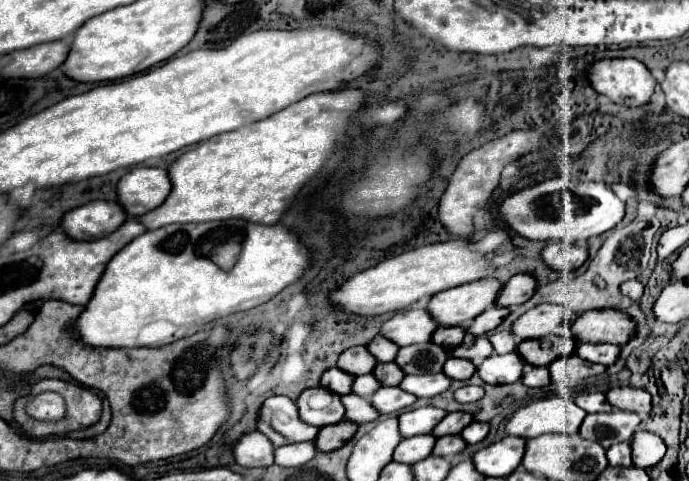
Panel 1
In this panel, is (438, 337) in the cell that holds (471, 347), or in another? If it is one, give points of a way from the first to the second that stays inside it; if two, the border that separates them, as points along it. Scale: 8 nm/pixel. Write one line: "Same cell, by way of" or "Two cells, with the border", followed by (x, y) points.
Two cells, with the border (451, 354), (452, 351), (455, 348), (457, 348), (457, 346), (460, 346), (463, 343), (463, 340), (465, 339), (465, 336), (468, 333)

